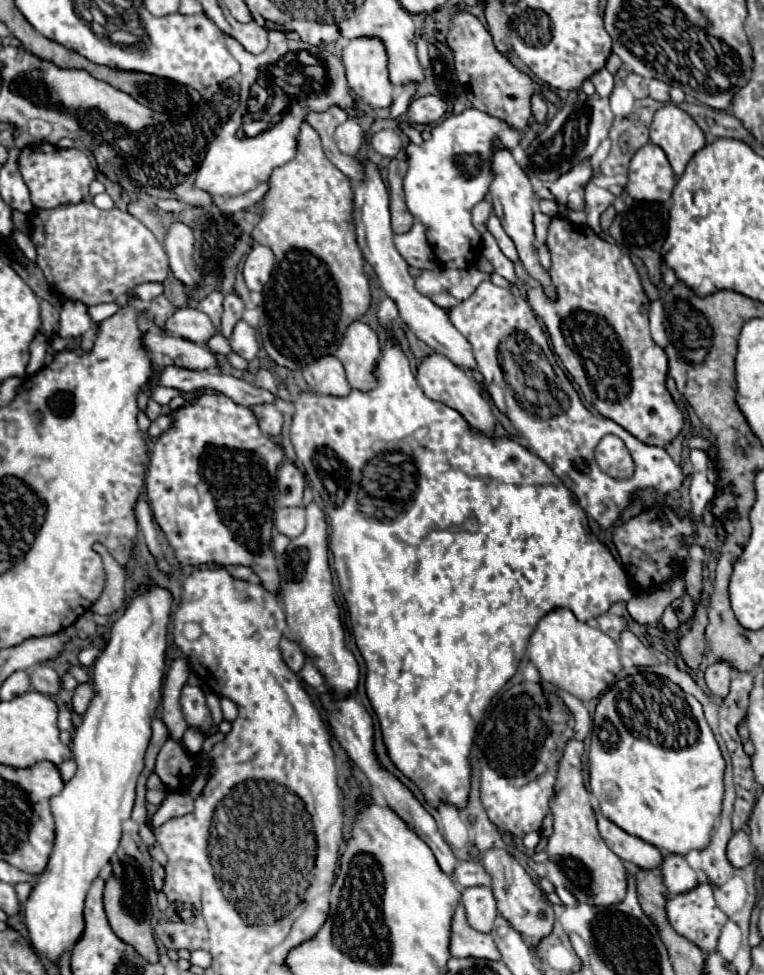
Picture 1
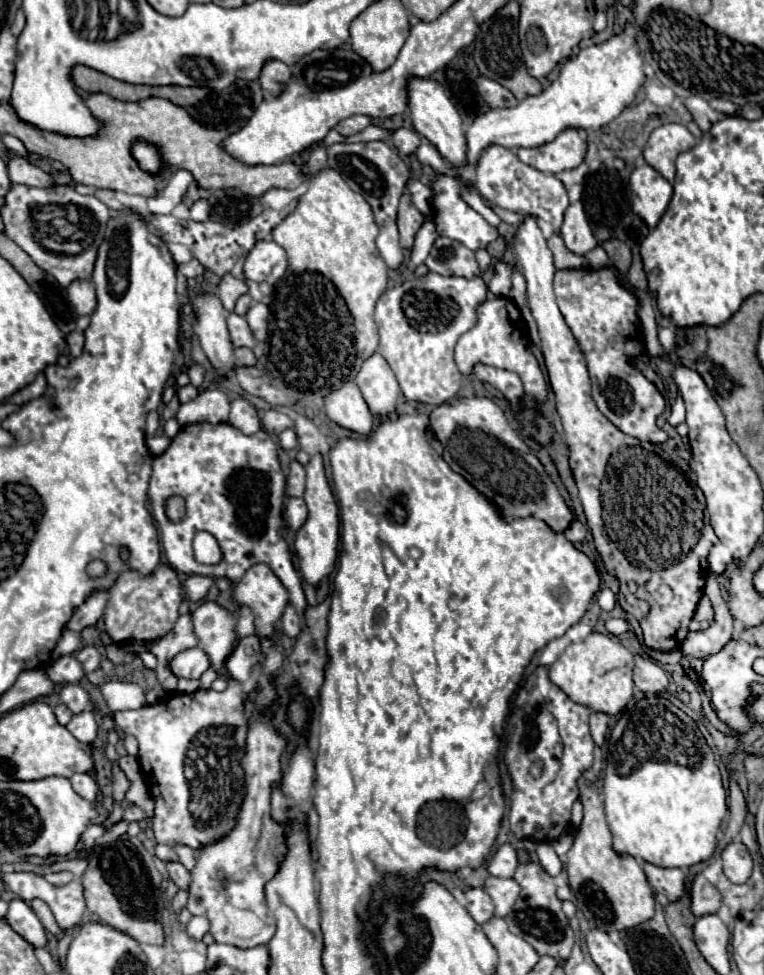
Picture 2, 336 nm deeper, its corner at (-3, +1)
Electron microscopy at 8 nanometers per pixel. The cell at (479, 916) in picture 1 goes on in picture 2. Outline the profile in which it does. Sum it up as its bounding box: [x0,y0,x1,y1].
[483,877,519,917]

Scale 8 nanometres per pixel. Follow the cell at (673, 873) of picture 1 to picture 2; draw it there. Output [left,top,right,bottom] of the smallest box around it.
[691,873,721,917]

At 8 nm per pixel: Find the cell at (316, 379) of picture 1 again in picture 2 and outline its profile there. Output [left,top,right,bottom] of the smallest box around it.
[325,381,373,435]

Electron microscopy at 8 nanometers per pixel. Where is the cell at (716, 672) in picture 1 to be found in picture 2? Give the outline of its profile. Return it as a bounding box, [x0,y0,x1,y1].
[681,571,733,659]

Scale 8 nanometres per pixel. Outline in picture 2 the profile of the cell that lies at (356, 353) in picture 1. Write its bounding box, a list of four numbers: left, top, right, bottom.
[355,353,401,417]

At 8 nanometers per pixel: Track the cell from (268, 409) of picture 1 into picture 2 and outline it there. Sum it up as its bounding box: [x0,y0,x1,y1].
[263,409,293,435]

